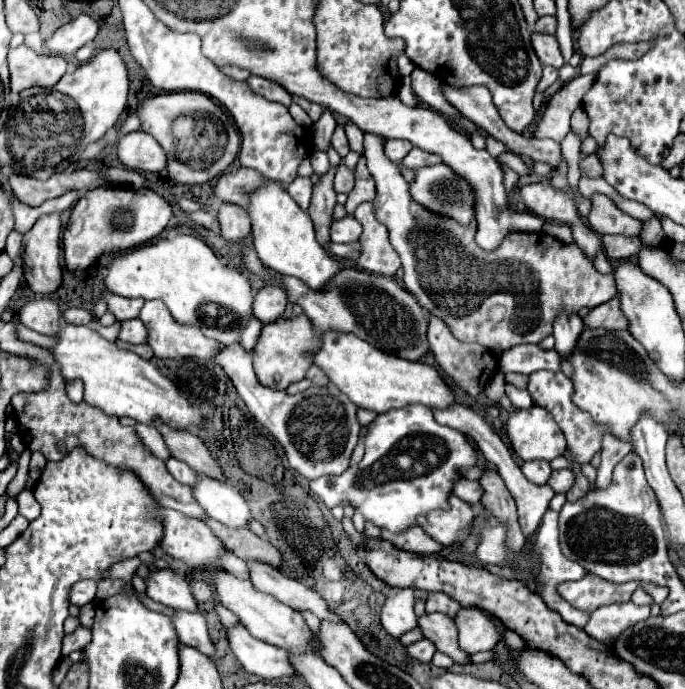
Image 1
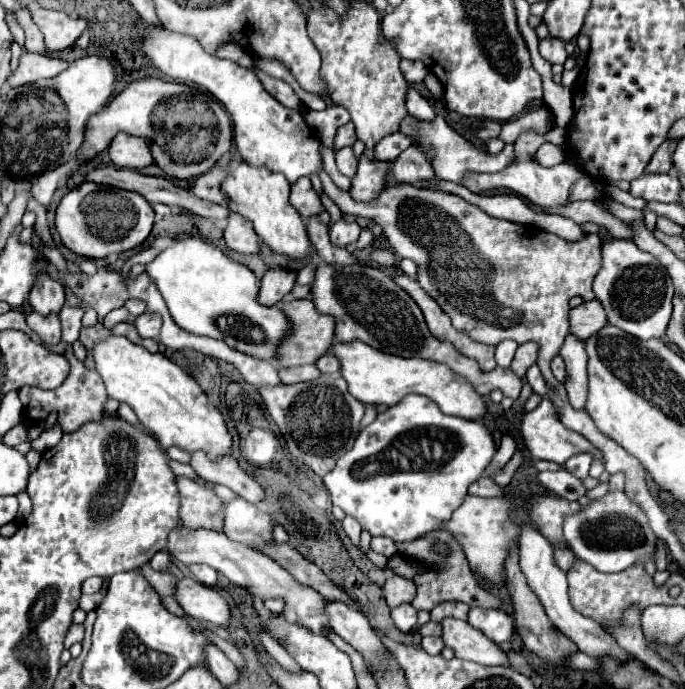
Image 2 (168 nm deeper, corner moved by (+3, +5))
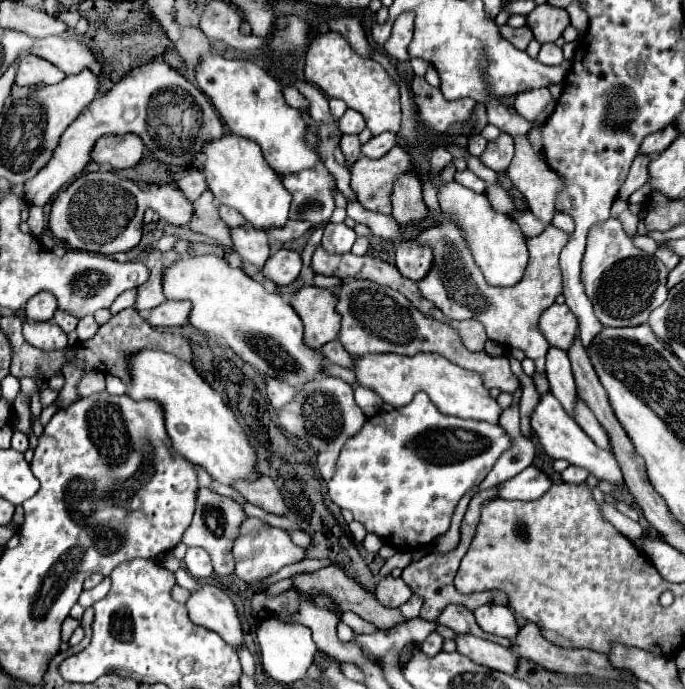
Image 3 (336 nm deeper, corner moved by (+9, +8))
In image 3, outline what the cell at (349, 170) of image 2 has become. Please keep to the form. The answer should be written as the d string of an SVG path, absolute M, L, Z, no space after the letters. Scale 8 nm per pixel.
M350 134L350 136L342 136L340 140L340 148L342 148L342 154L346 158L346 162L352 166L362 154L360 154L360 142L358 142L358 136Z

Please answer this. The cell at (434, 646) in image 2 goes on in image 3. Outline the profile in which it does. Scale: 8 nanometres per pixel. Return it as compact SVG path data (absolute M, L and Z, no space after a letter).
M432 632L422 644L420 644L420 650L424 652L424 654L428 654L428 656L434 656L434 654L438 654L440 650L442 650L442 638L436 634L436 632Z

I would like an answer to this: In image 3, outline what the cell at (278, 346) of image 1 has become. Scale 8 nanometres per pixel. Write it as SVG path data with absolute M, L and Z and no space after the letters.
M304 286L292 296L290 306L304 322L304 344L308 348L320 350L338 336L340 314L334 310L336 296L330 290Z

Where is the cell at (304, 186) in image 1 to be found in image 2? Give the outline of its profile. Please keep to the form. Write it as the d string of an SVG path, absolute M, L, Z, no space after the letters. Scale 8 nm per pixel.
M302 177L292 185L290 193L290 203L298 209L302 219L310 219L312 215L320 215L324 211L320 195L314 191L310 177Z

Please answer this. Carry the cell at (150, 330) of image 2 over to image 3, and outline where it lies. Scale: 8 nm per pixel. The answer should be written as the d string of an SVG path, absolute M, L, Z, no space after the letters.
M162 302L160 306L150 310L148 324L152 328L174 328L174 326L184 326L188 322L188 312L190 312L190 302Z

